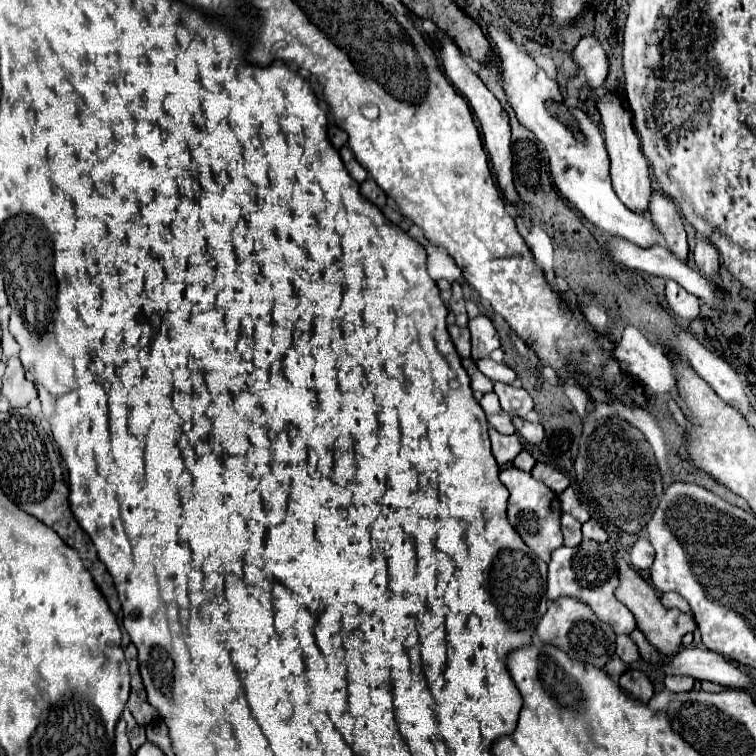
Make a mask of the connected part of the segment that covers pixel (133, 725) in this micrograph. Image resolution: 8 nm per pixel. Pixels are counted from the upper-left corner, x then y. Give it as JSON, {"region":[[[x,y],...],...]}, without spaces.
{"region":[[[128,709],[124,711],[124,715],[122,715],[124,719],[126,719],[126,723],[128,723],[128,739],[130,739],[130,745],[132,745],[132,755],[134,755],[134,751],[146,741],[146,735],[144,735],[144,727],[140,727],[136,721],[134,721],[134,717],[128,713]]]}

